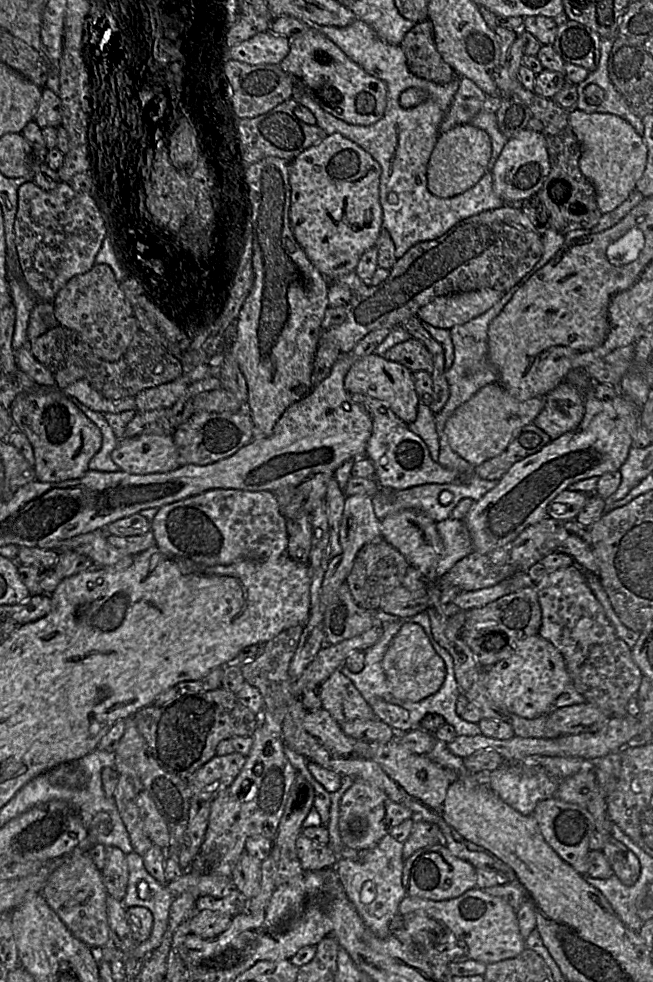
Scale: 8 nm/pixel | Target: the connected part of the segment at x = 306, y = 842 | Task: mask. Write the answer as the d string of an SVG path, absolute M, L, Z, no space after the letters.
M301 835L296 840L296 853L304 872L332 868L339 860L327 846Z

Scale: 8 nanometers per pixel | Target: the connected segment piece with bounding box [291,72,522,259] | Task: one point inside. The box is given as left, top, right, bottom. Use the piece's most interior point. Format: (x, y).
(402, 143)

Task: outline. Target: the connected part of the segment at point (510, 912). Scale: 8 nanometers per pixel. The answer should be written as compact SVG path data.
M473 888L461 896L442 901L433 901L407 895L399 904L399 914L419 914L443 922L443 935L449 942L463 950L463 957L486 965L514 958L525 949L516 910L500 897L492 896L479 888Z

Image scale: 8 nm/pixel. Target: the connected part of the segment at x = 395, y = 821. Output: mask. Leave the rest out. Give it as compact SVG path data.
M363 780L354 781L340 800L338 830L344 847L362 851L375 847L392 828L414 815L406 806L391 800L381 789Z

